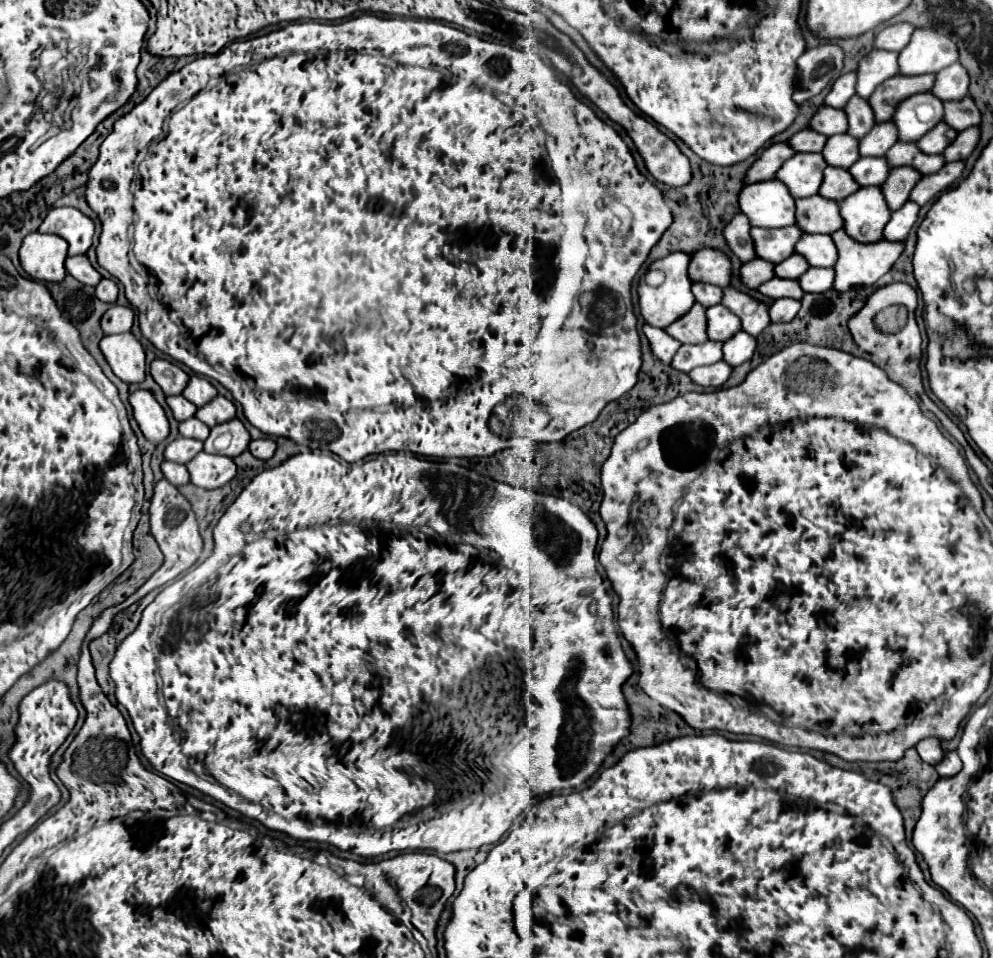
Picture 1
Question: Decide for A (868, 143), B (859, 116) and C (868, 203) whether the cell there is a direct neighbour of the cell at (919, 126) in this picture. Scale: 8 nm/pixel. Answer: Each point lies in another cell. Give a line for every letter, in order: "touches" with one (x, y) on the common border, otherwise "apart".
A: touches (895, 128)
B: apart
C: apart

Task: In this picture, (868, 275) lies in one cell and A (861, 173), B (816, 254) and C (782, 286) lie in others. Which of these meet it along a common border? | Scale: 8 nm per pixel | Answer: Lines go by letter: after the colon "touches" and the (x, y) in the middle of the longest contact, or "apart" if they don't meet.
A: apart
B: touches (836, 251)
C: apart

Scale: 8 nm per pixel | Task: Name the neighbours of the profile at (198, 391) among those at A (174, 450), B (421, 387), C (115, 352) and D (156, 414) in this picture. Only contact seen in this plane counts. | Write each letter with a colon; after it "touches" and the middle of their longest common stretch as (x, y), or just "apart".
A: apart
B: touches (201, 375)
C: apart
D: apart

